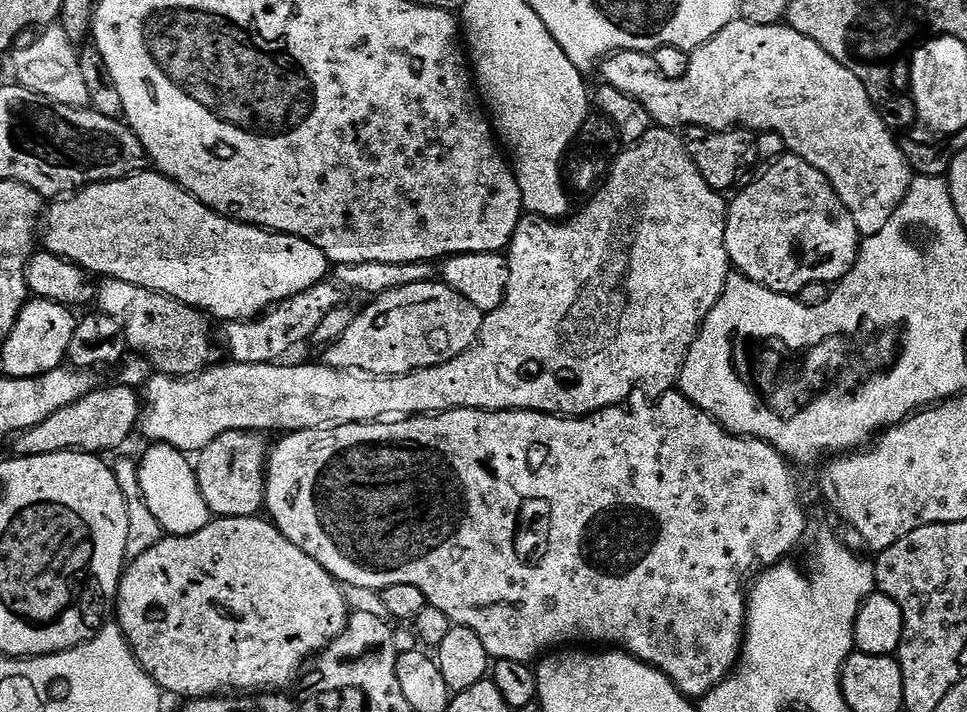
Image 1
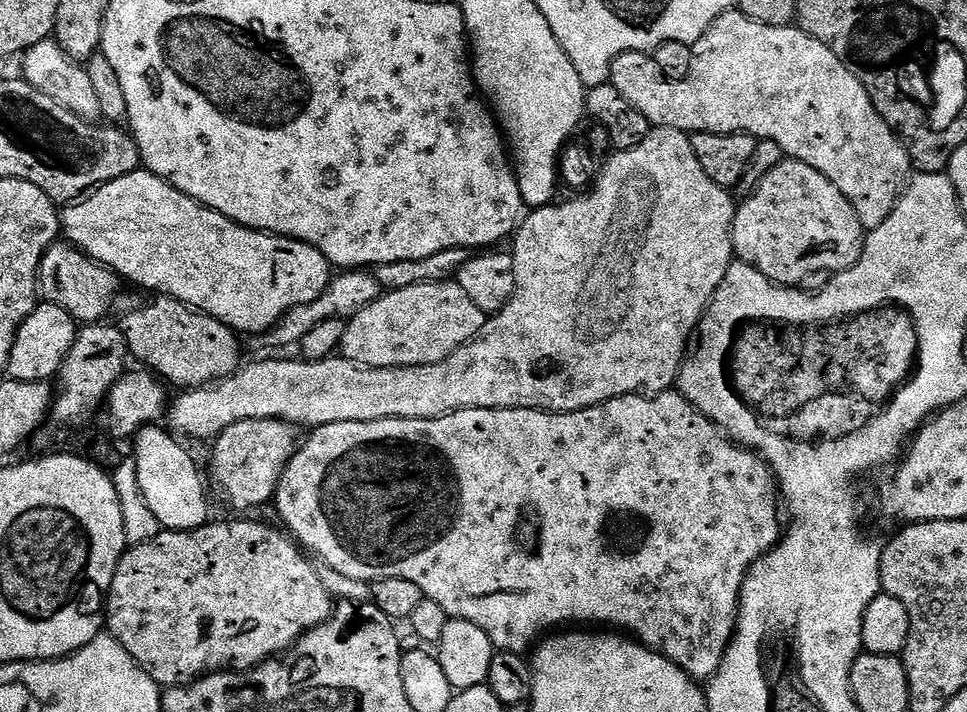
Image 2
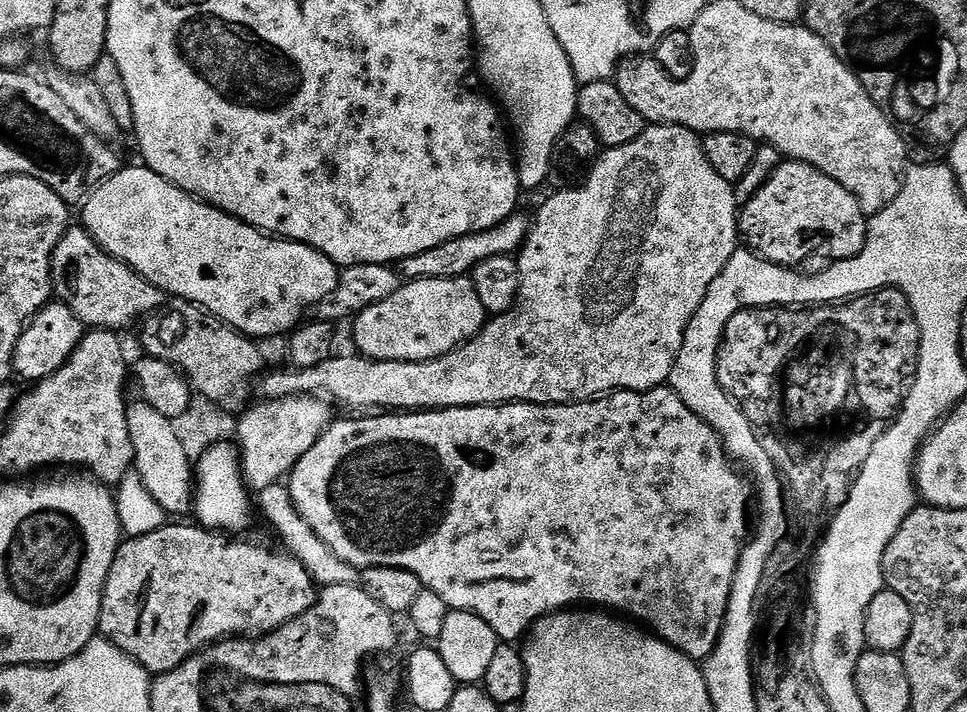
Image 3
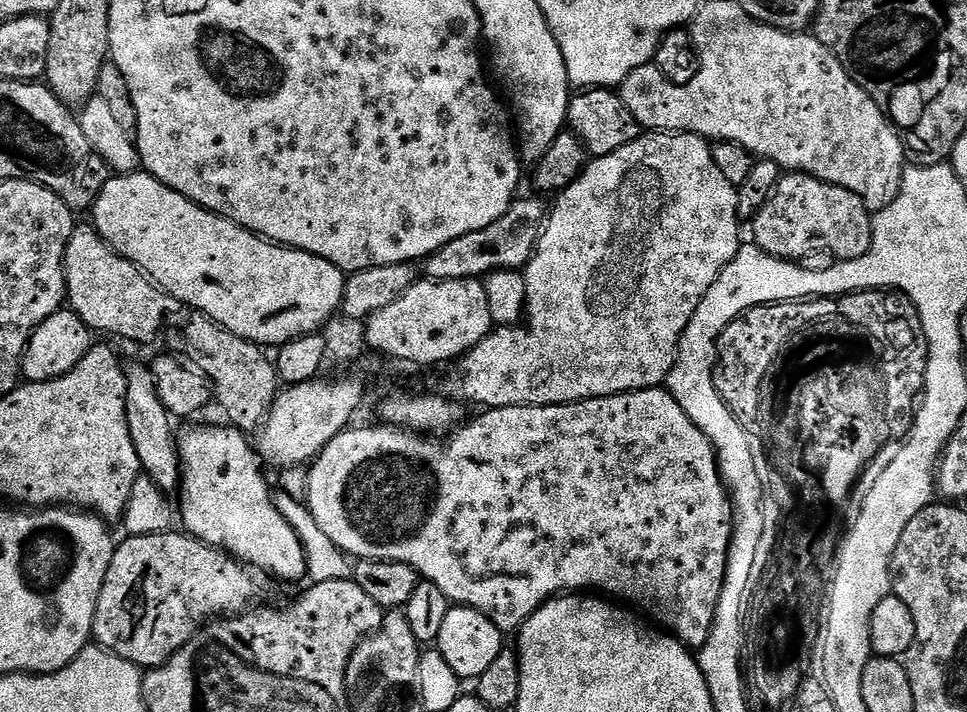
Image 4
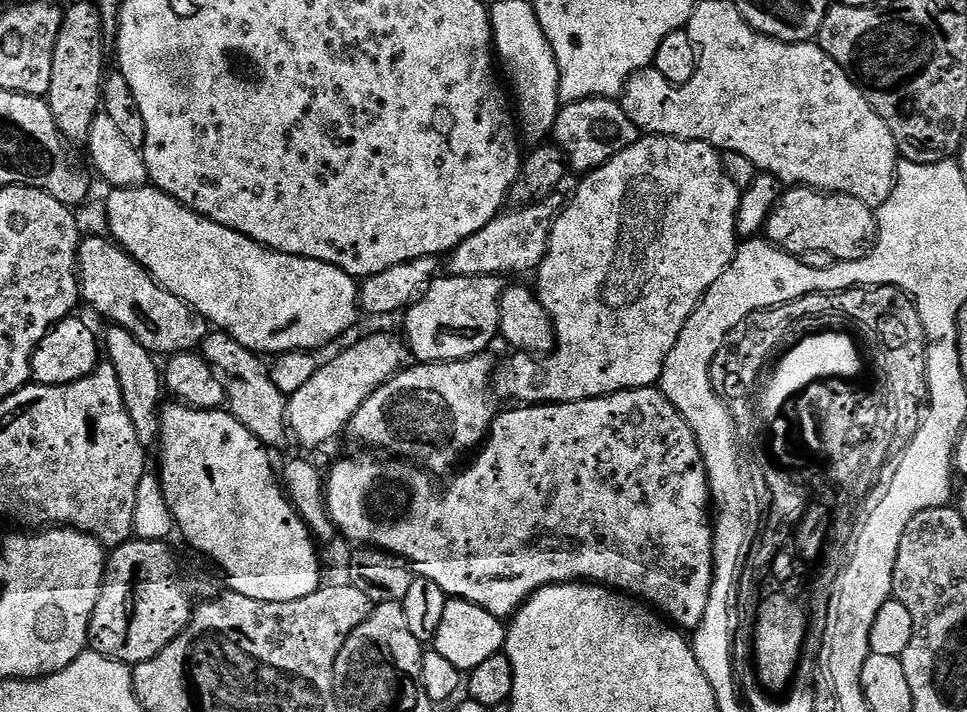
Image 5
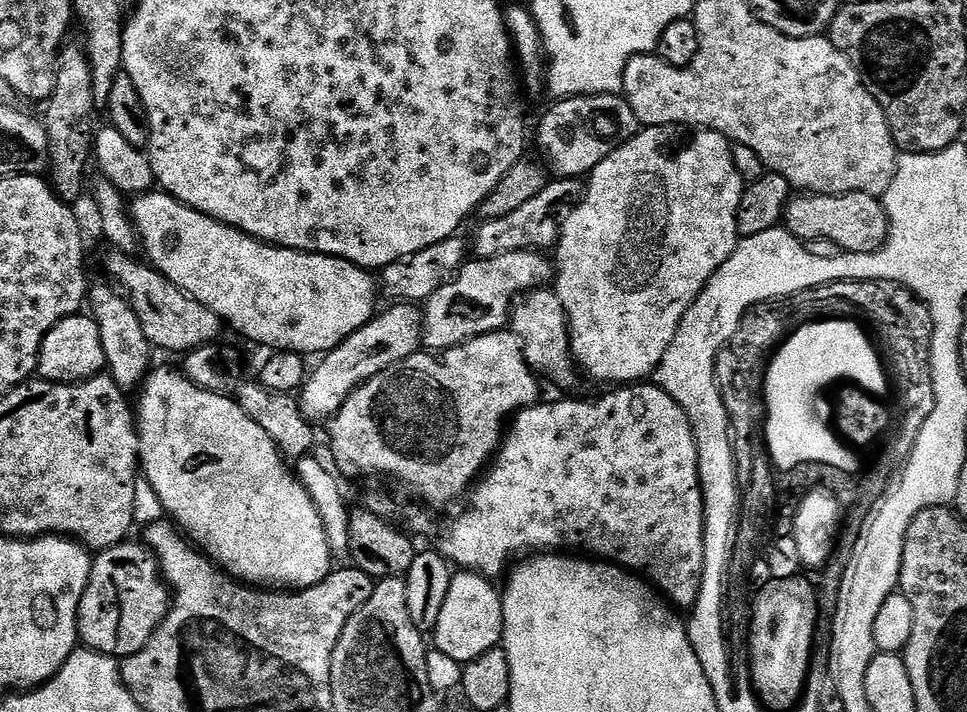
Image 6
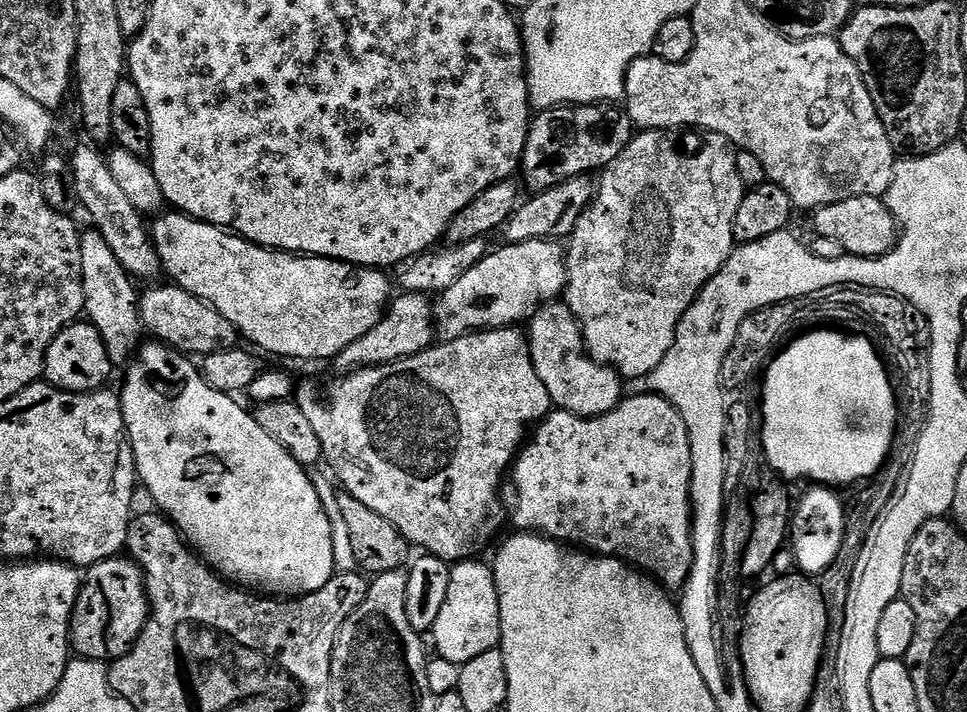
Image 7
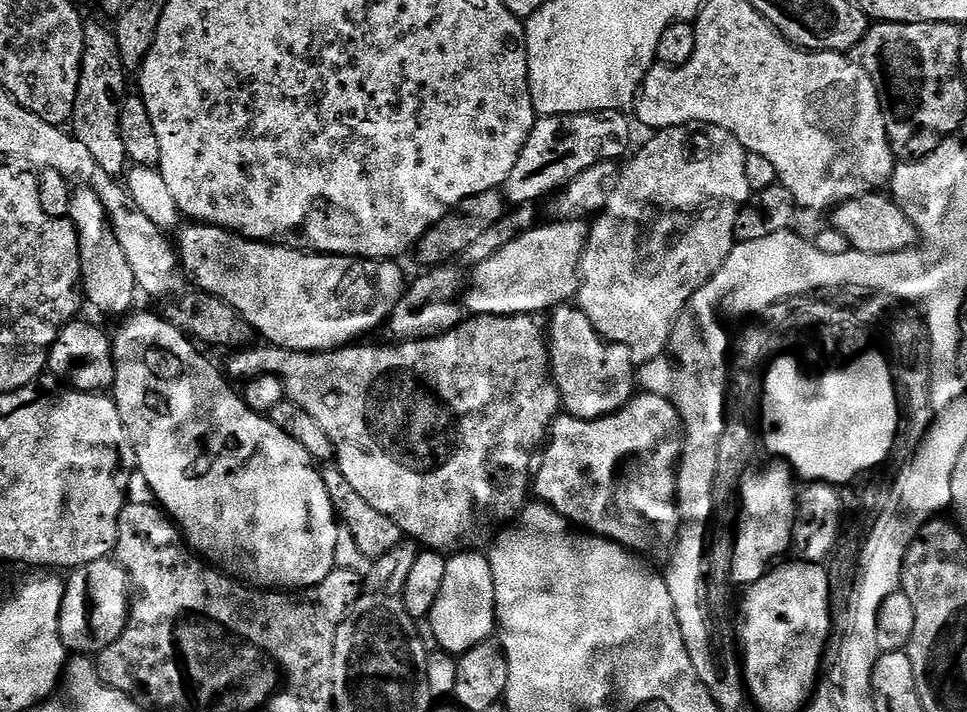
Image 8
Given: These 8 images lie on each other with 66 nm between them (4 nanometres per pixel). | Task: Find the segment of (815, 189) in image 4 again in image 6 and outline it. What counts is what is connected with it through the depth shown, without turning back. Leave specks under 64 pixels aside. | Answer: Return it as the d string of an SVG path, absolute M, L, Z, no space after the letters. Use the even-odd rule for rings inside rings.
M857 192L845 196L797 195L784 211L783 223L797 240L829 240L836 247L833 249L844 254L865 256L877 252L888 239L888 214L883 203L875 196Z

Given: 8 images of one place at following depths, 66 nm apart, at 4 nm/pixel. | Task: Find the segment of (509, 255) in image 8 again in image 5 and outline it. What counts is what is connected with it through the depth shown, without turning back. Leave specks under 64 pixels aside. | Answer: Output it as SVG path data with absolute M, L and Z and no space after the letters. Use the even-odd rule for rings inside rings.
M449 275L446 280L436 278L427 287L425 297L422 298L417 304L407 309L406 316L408 316L408 336L406 335L407 343L410 345L410 352L416 355L417 361L426 364L439 364L450 360L464 360L467 356L479 356L487 353L488 343L492 340L492 335L495 337L500 331L500 296L504 293L506 284L499 276L451 276Z

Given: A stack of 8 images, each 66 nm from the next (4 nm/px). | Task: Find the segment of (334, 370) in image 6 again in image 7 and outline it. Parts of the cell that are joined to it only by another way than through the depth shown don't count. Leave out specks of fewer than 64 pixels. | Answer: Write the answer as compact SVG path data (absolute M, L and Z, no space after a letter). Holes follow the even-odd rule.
M404 292L389 303L388 310L378 322L378 326L374 326L370 334L362 334L358 342L346 346L346 350L342 350L340 355L335 357L334 364L344 368L340 370L355 370L404 360L408 356L424 351L425 348L432 347L437 336L433 301L420 292Z

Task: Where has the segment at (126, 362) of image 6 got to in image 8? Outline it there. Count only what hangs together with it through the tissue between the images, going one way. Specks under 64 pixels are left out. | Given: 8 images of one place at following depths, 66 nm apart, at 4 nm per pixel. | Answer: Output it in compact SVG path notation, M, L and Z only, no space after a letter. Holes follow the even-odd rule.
M80 186L73 191L70 219L80 240L80 279L87 303L89 300L98 311L108 316L123 317L131 313L132 303L138 297L134 273L130 271L130 262L126 262L126 254L122 254L122 246L118 246L106 210L94 190Z

